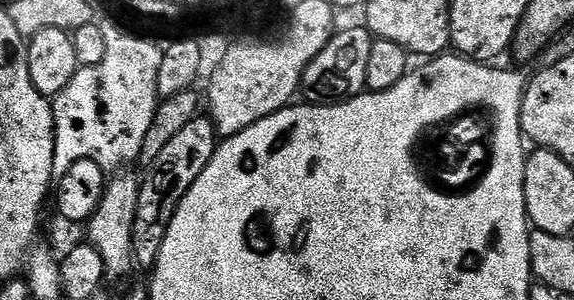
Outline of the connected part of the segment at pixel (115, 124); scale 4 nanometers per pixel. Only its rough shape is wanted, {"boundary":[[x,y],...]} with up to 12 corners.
{"boundary":[[101,29],[99,66],[51,100],[53,171],[140,157],[162,45]]}

